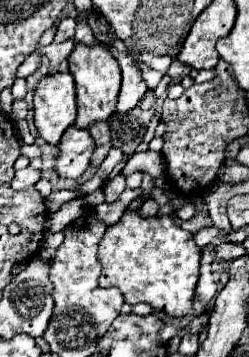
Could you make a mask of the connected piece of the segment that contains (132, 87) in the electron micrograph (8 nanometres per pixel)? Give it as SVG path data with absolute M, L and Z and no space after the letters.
M110 47L114 59L120 63L122 67L122 89L120 89L120 97L118 97L118 107L116 113L124 115L130 109L134 109L138 105L138 101L142 99L142 95L148 91L140 69L136 67L136 63L130 59L128 53L118 51L116 47Z

